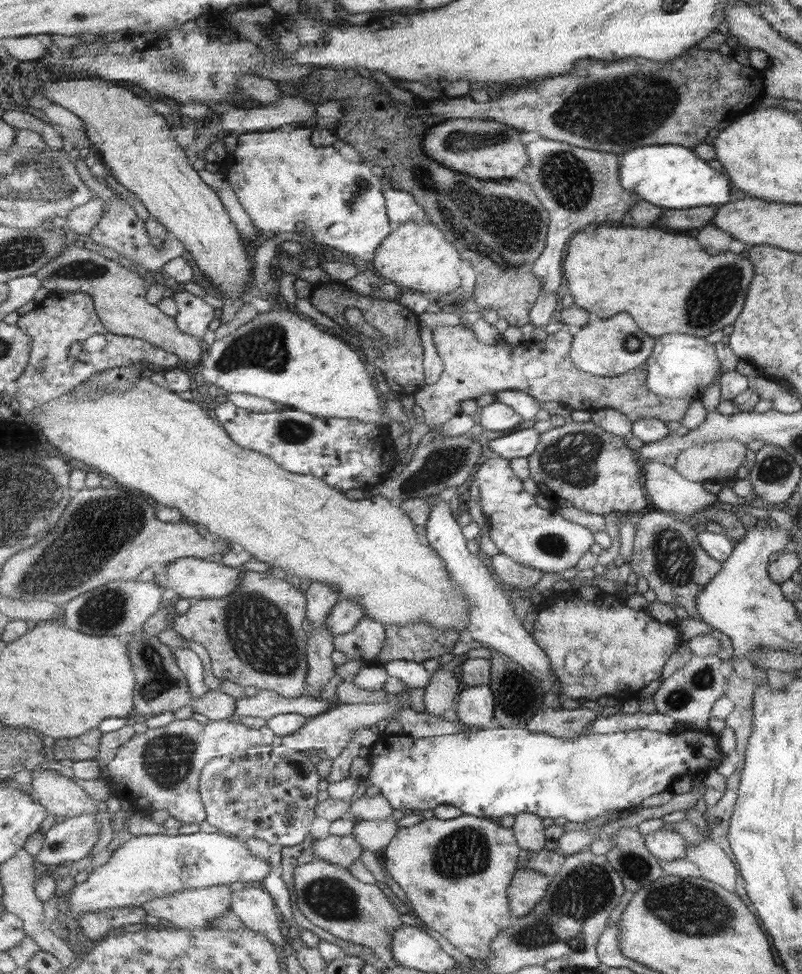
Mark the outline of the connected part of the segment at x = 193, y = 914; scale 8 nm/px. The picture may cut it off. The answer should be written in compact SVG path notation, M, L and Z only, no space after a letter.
M229 885L212 886L209 888L188 888L180 890L173 896L156 898L144 904L143 908L148 910L148 914L154 919L165 918L177 928L210 928L211 920L225 917L225 914L233 911L233 895Z

